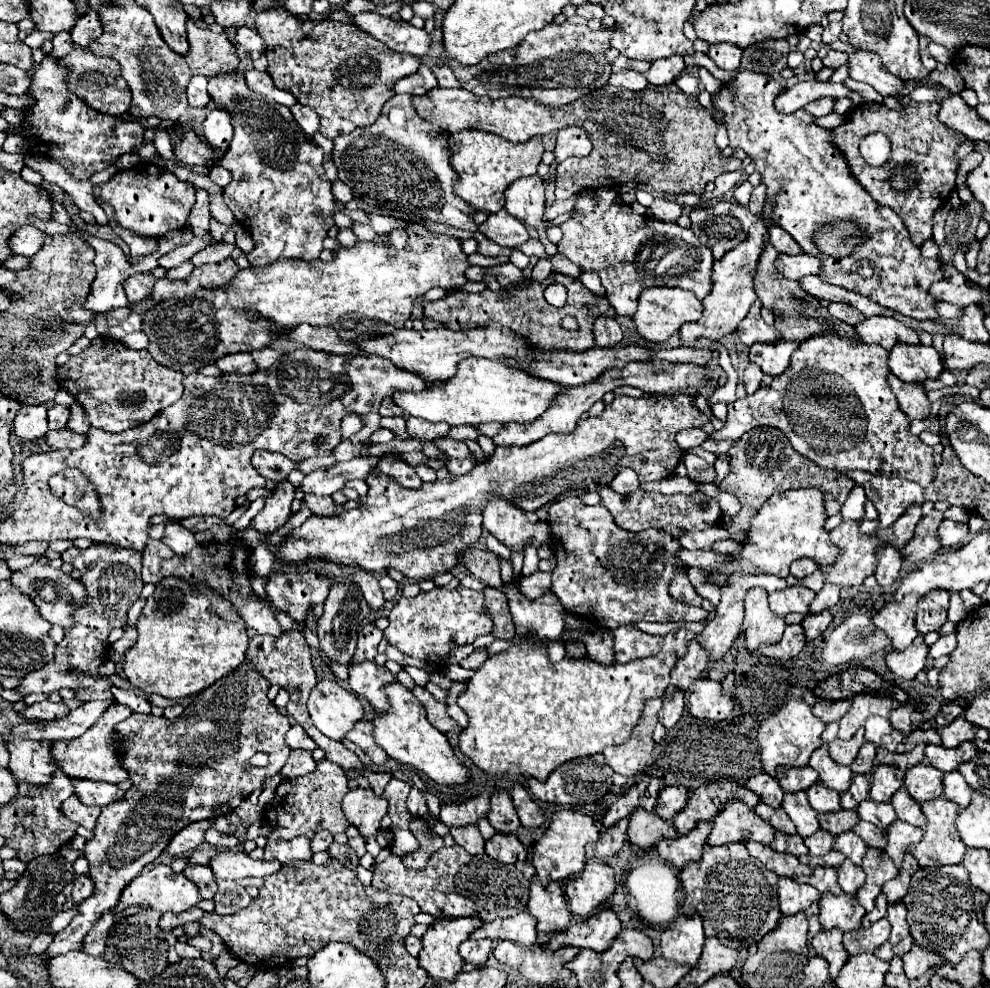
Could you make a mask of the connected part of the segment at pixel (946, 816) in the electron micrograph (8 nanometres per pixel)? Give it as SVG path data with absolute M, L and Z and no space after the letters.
M936 798L928 804L922 804L922 812L928 818L924 838L920 844L908 848L908 852L918 860L920 868L936 870L946 864L962 864L966 846L962 844L954 826L958 816L956 804Z

